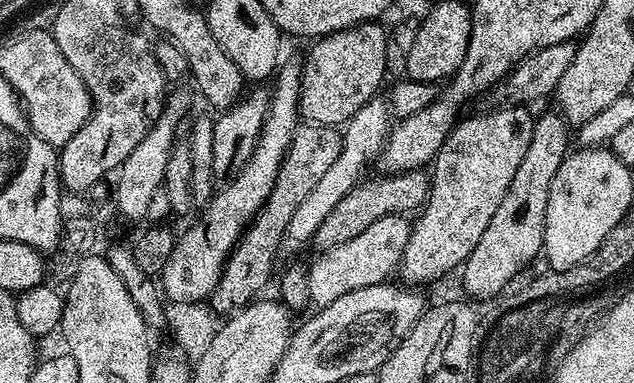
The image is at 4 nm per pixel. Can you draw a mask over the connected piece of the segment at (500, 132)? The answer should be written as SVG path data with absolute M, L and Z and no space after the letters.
M497 106L494 109L494 112L481 112L478 116L466 115L454 124L453 131L433 160L429 198L420 209L416 217L418 220L412 221L407 246L399 265L400 279L406 285L421 286L417 284L429 284L448 272L456 273L464 265L471 250L479 246L483 230L487 230L495 210L499 210L499 202L503 202L503 194L507 194L507 186L511 186L511 178L515 178L515 170L519 170L519 162L523 162L523 154L527 154L527 146L531 146L533 141L535 116L525 106Z

